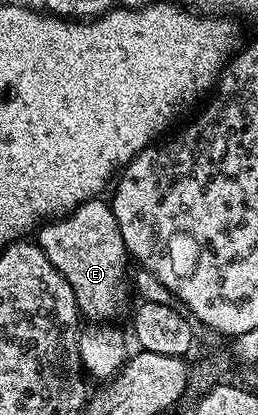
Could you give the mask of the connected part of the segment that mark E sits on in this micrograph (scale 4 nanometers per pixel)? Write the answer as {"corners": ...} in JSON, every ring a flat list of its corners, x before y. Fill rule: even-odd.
{"corners":[[92,199,83,205,79,205,72,213,64,213,62,217,57,217,49,221,42,222,38,226,37,243,41,251,65,275,69,287,73,287,73,295,79,304,80,314,91,323,111,323,128,309,132,304,133,285,129,280,129,271,127,275,127,261,129,254,125,247,125,239,121,239,121,227,117,227,117,219,113,215,110,204,103,199]]}

